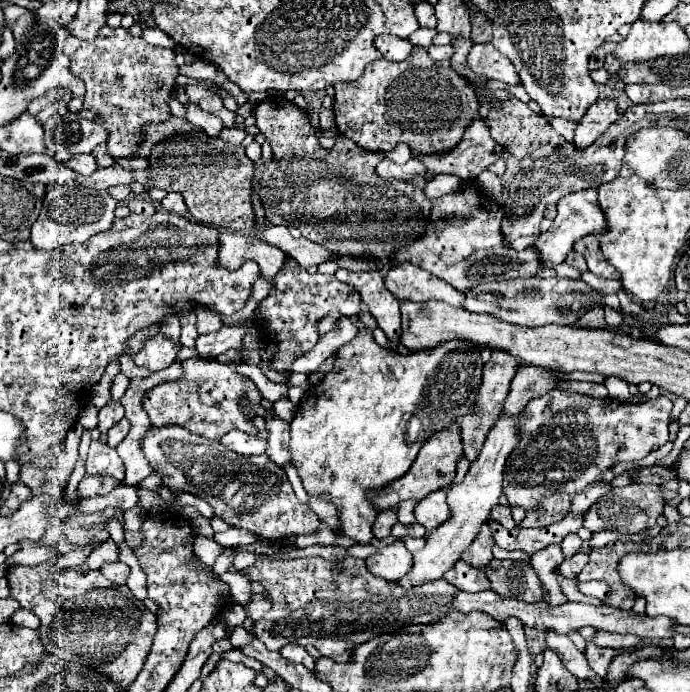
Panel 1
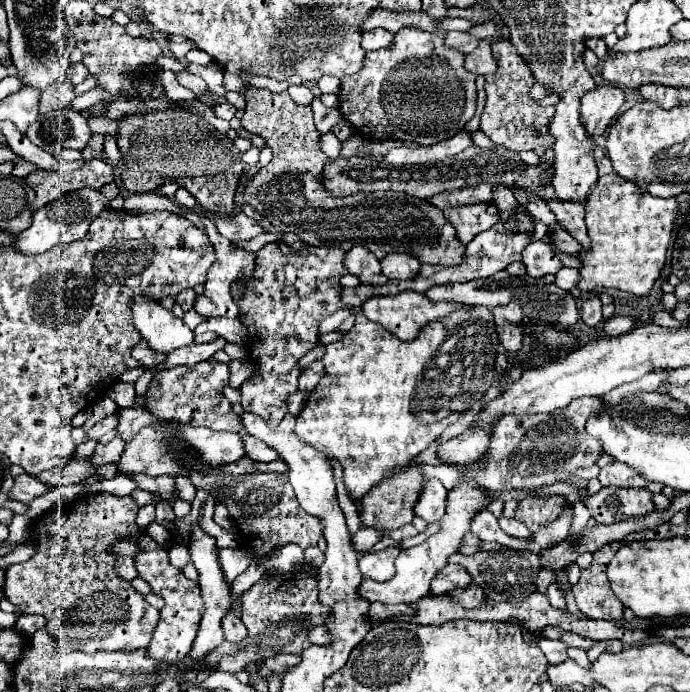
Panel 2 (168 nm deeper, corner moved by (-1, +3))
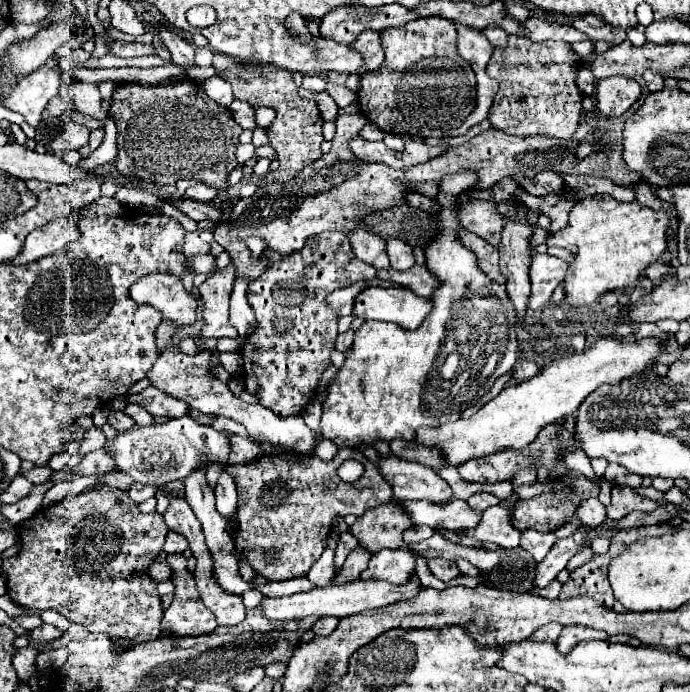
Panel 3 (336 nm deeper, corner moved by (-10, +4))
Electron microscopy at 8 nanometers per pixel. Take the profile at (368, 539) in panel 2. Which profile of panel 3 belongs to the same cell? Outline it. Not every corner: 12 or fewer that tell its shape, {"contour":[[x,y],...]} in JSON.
{"contour":[[354,548],[344,566],[336,572],[336,582],[358,578],[372,558],[370,550]]}

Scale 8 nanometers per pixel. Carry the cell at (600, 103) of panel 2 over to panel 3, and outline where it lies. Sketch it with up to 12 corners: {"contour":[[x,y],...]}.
{"contour":[[626,76],[596,84],[602,118],[622,116],[638,98],[640,86]]}

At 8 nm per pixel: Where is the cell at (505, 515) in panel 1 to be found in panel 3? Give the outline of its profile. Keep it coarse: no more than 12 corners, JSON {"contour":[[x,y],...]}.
{"contour":[[530,528],[520,532],[520,546],[536,562],[550,552],[556,534],[540,534]]}

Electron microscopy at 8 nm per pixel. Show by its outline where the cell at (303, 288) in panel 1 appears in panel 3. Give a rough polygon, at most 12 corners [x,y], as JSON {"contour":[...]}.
{"contour":[[344,232],[310,236],[246,296],[246,390],[276,416],[310,402],[338,336],[326,296],[376,270]]}

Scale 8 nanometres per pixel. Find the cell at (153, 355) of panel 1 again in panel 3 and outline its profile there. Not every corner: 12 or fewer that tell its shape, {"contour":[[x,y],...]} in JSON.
{"contour":[[150,274],[130,286],[138,304],[162,320],[192,326],[196,300],[170,274]]}

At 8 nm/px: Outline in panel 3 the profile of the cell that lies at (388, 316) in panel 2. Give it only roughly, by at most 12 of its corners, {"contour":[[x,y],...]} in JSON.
{"contour":[[370,286],[354,316],[416,330],[432,300],[408,288]]}

